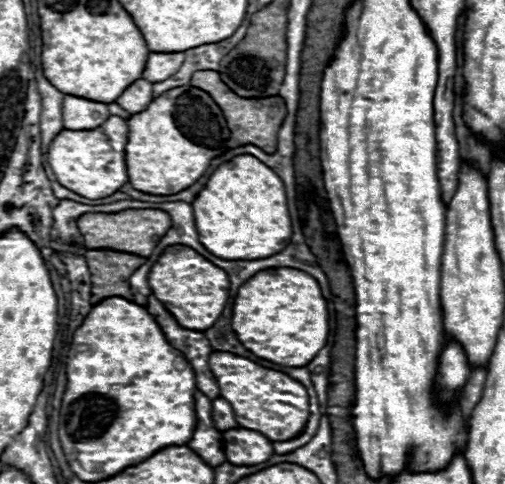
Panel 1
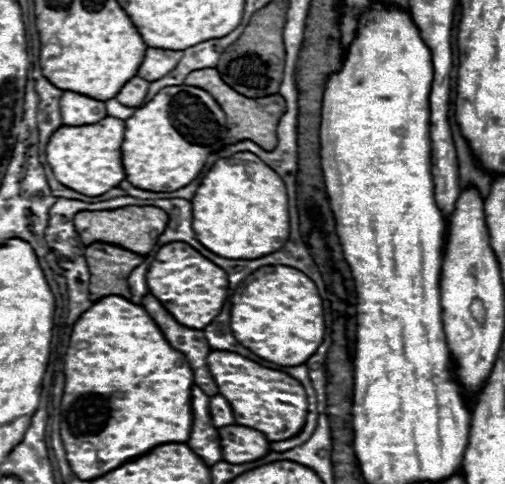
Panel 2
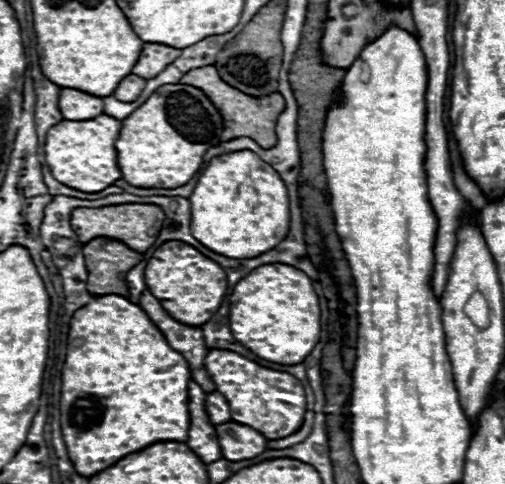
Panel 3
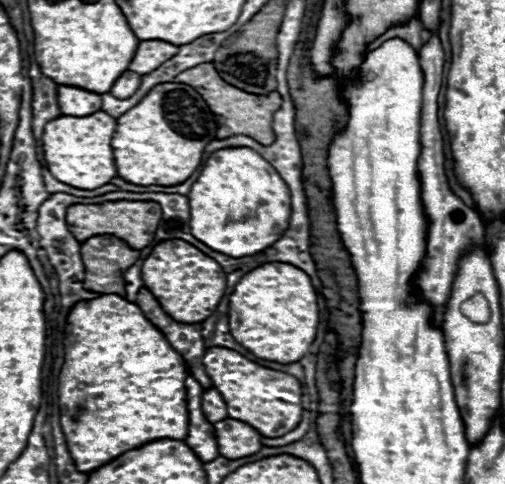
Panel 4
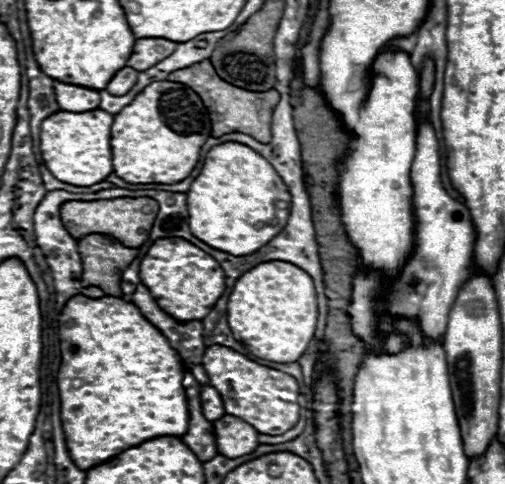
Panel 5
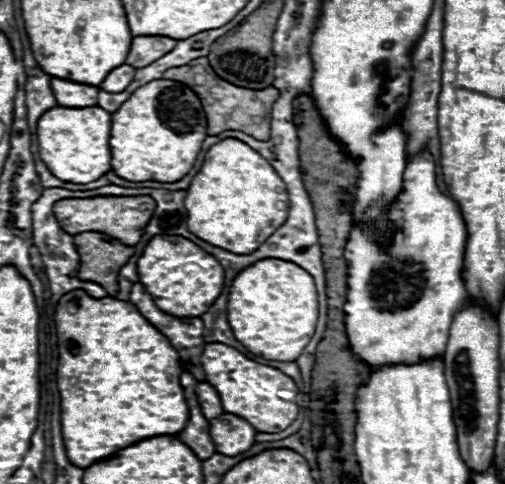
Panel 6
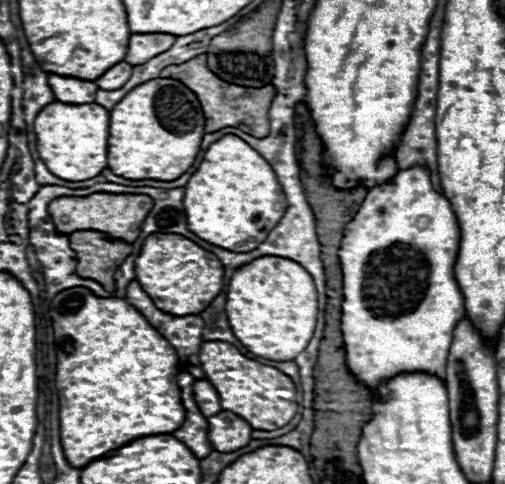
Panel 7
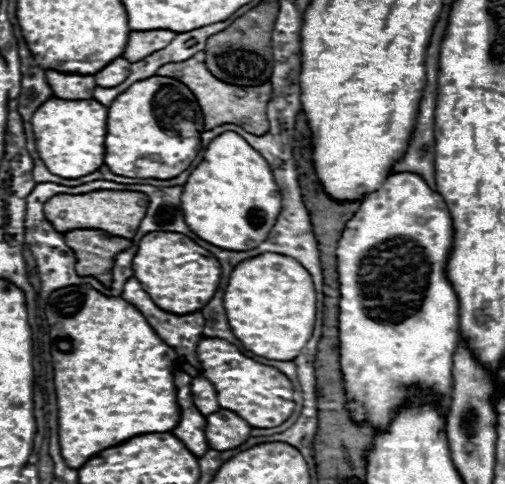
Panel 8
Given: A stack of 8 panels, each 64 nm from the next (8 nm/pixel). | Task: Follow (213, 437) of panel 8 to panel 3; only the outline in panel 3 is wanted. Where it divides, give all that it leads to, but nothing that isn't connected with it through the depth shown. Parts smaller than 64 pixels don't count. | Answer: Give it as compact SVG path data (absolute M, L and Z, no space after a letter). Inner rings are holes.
M218 424L218 444L222 448L222 458L230 462L250 460L260 456L268 446L266 438L260 432L254 432L254 428L246 428L244 424Z

